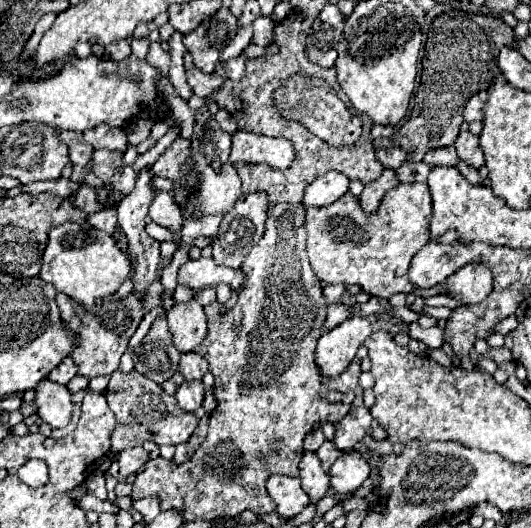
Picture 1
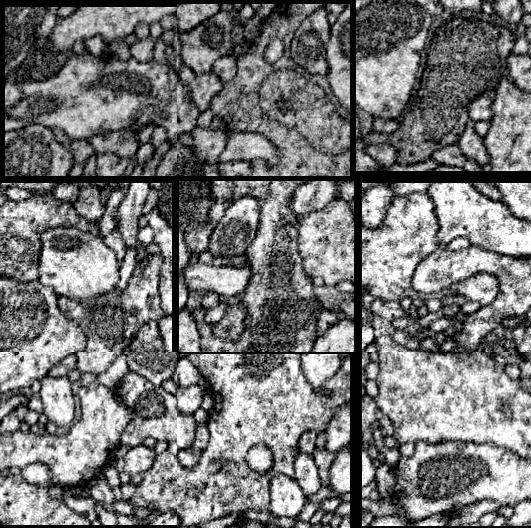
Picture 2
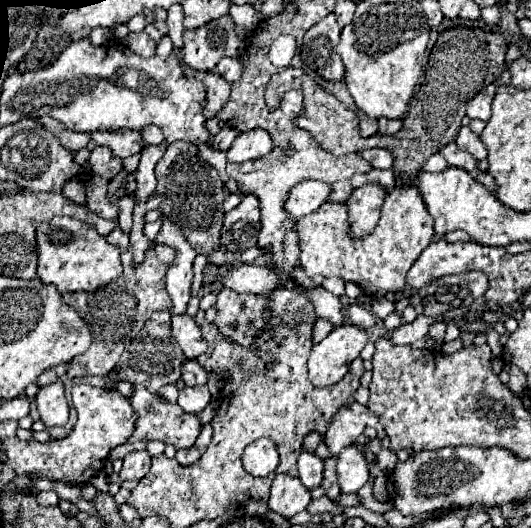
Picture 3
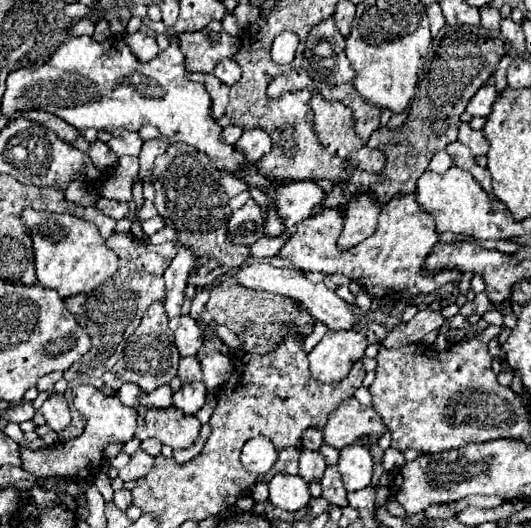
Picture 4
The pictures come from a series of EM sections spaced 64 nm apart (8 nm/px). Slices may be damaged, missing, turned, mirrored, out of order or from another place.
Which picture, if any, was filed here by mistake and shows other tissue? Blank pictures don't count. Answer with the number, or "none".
none

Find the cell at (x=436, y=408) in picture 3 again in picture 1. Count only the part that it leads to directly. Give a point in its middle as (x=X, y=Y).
(x=417, y=400)

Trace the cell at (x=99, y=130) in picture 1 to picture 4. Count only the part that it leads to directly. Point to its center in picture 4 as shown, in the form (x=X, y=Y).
(x=130, y=143)

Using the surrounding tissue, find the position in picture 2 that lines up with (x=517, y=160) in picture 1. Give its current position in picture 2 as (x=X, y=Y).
(x=520, y=161)

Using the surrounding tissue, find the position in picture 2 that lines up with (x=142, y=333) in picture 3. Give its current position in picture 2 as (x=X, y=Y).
(x=135, y=339)

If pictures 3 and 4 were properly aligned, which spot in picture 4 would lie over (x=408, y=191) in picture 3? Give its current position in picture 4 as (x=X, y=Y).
(x=410, y=191)

